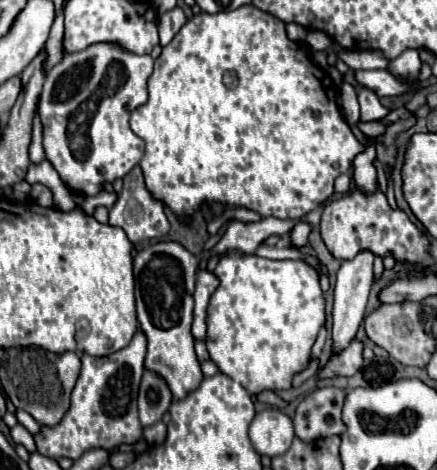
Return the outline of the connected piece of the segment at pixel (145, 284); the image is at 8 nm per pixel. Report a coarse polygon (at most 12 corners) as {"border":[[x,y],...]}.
{"border":[[175,241],[133,259],[145,367],[175,401],[199,387],[197,265]]}

